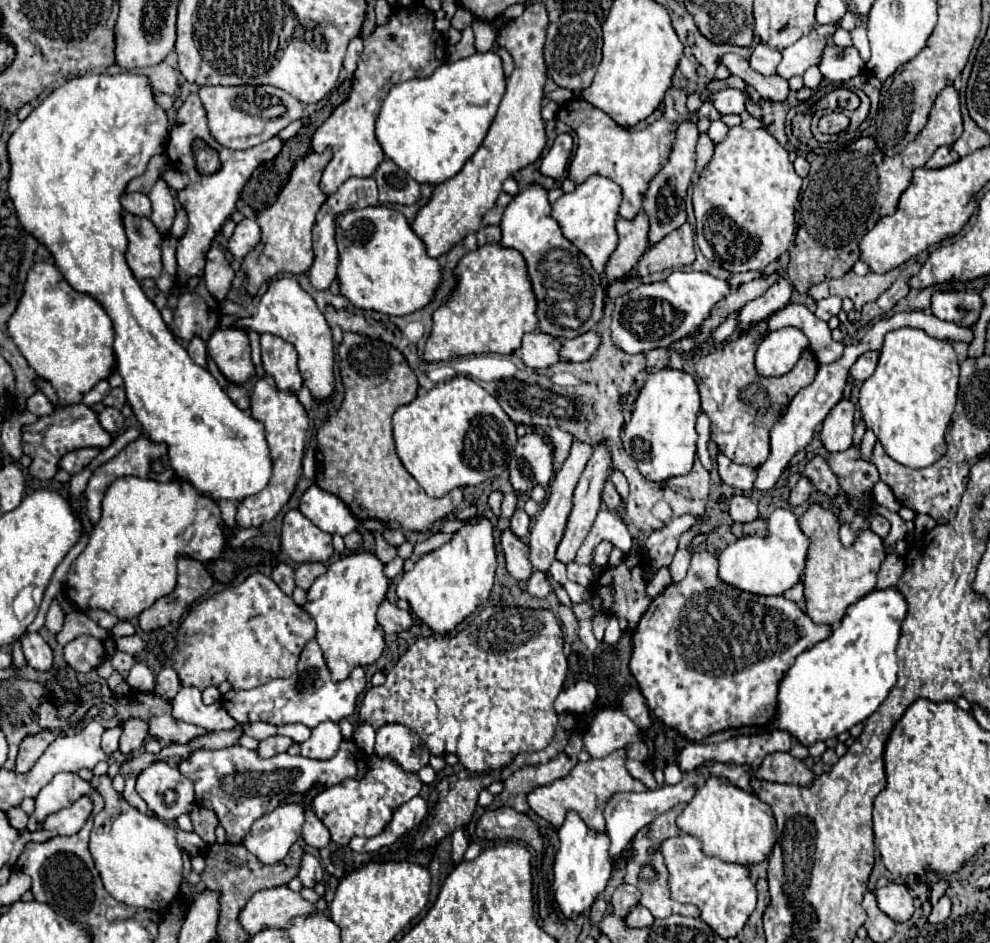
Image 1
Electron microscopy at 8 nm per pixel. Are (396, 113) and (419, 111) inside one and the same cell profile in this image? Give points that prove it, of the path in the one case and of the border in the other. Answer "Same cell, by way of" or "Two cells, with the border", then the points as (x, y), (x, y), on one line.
Same cell, by way of (407, 109)

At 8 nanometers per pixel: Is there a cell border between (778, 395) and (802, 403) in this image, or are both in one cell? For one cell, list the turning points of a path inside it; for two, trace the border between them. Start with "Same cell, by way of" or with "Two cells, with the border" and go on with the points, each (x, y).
Two cells, with the border (770, 450), (771, 428), (785, 413), (789, 402), (795, 397), (795, 394), (801, 388), (805, 388), (805, 386), (809, 386), (813, 382), (820, 364)

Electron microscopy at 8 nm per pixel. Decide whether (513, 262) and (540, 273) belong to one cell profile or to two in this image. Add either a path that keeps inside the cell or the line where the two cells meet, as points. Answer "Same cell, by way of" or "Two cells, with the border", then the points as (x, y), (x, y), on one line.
Two cells, with the border (500, 243), (507, 248), (519, 250), (527, 261), (533, 290), (537, 295), (538, 331)

